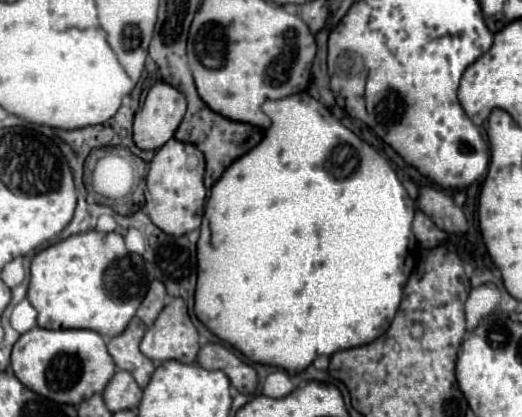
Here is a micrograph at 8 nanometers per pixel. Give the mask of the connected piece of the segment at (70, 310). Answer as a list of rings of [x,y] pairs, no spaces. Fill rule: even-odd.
[[[88,231],[58,241],[56,245],[50,245],[32,259],[28,301],[38,311],[38,325],[44,329],[92,329],[100,335],[112,337],[120,335],[120,331],[124,331],[124,327],[136,315],[136,309],[146,295],[146,289],[148,277],[144,261],[140,255],[134,253],[132,267],[132,255],[124,245],[124,237],[118,233]]]

